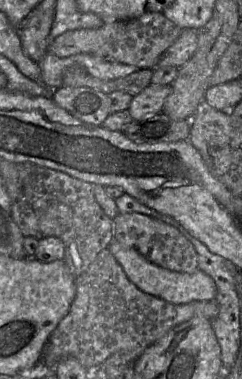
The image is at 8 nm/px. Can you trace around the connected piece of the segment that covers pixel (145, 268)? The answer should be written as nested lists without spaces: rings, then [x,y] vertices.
[[[112,240],[107,249],[123,268],[128,279],[143,292],[161,298],[173,304],[187,304],[192,301],[214,301],[217,293],[214,280],[196,270],[193,273],[180,273],[157,266],[148,261],[138,251]]]

